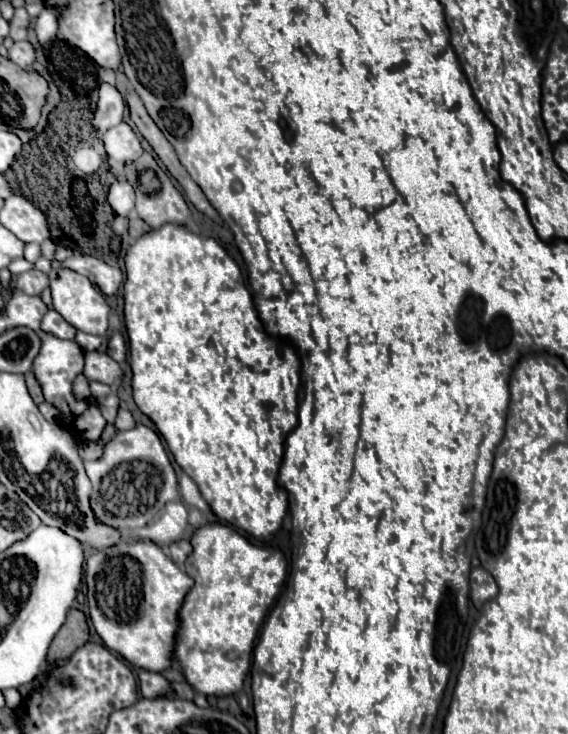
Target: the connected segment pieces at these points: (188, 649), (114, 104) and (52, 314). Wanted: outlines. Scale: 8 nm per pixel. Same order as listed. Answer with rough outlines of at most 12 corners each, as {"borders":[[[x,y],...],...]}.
{"borders":[[[230,526],[192,538],[172,660],[242,690],[286,560]],[[100,84],[92,126],[102,136],[124,118],[124,98]],[[56,310],[42,318],[42,332],[62,340],[74,340],[76,328]]]}

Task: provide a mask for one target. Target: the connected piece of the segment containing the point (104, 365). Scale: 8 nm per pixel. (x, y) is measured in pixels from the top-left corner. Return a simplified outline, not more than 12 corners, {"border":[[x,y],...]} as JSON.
{"border":[[86,352],[84,376],[112,386],[124,370],[106,352]]}

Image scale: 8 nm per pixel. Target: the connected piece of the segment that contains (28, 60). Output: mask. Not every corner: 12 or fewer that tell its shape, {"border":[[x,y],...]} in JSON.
{"border":[[28,40],[14,42],[10,60],[20,68],[30,68],[36,60]]}

